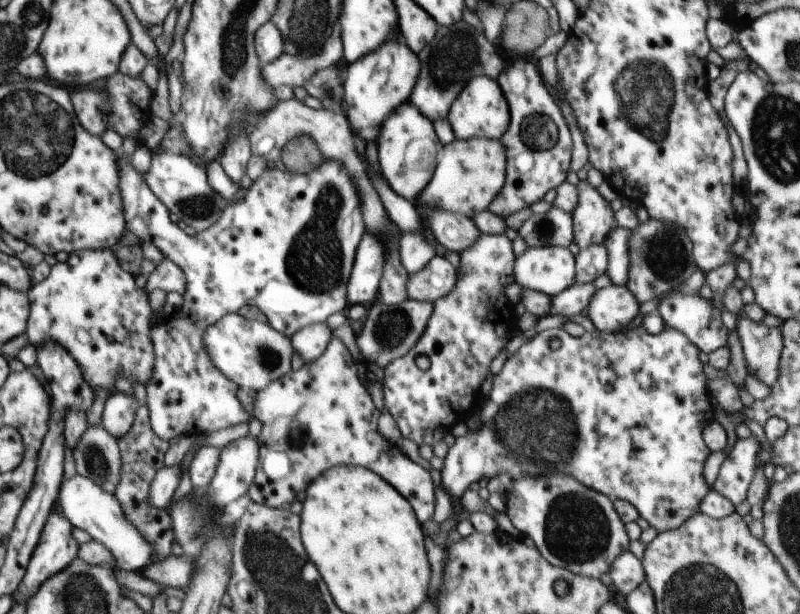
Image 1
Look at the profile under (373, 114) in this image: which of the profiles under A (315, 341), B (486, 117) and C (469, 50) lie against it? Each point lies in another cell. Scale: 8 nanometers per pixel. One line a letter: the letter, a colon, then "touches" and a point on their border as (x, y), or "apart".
A: apart
B: apart
C: touches (417, 77)

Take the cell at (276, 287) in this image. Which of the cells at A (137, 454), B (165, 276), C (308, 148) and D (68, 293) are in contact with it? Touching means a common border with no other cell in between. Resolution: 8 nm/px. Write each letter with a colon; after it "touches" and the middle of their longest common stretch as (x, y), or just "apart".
A: touches (152, 427)
B: touches (182, 272)
C: touches (309, 172)
D: touches (155, 356)

